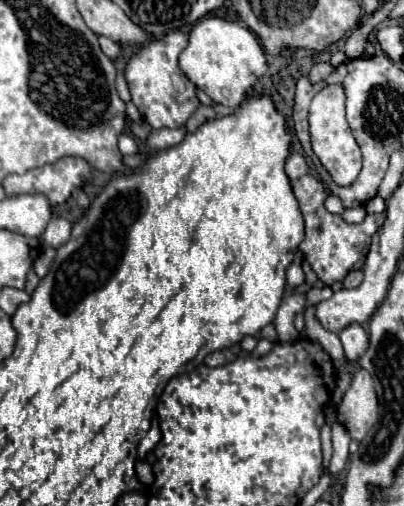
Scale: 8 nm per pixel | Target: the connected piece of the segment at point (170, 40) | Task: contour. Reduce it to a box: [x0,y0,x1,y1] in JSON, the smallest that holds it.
[125,33,199,129]

